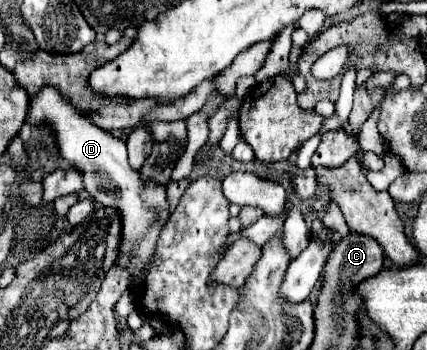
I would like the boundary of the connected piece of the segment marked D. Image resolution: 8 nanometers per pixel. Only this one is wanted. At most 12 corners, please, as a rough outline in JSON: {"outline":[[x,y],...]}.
{"outline":[[40,88],[28,124],[54,132],[92,200],[122,212],[120,260],[142,284],[168,222],[166,188],[128,166],[126,142]]}

